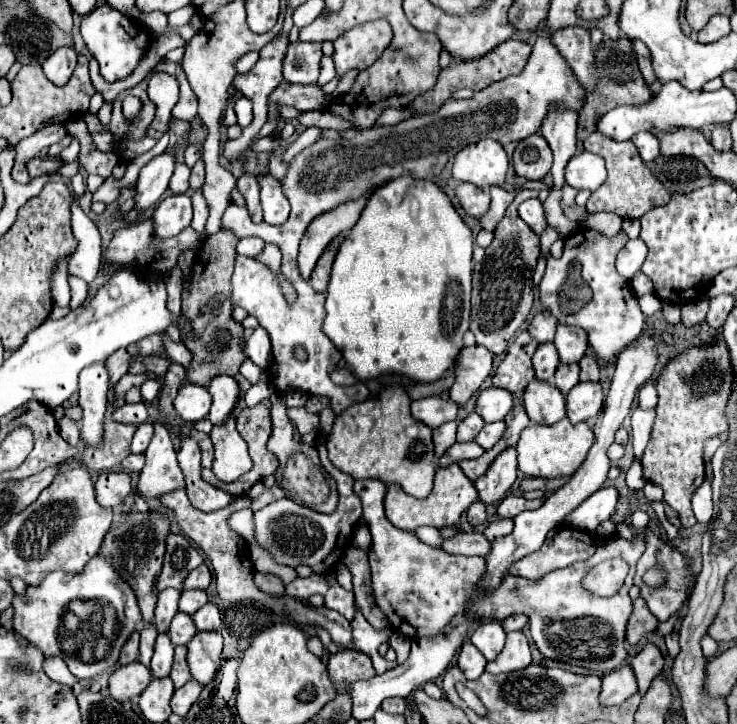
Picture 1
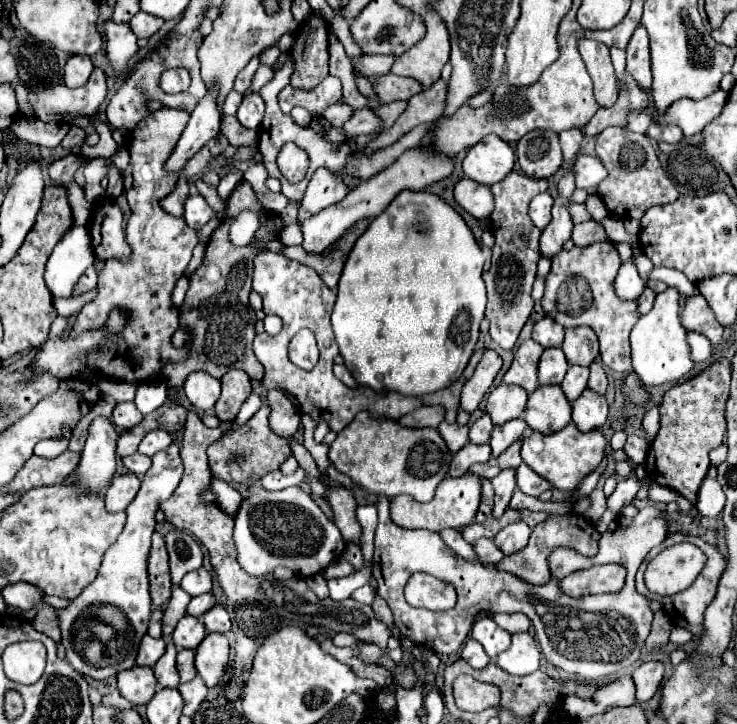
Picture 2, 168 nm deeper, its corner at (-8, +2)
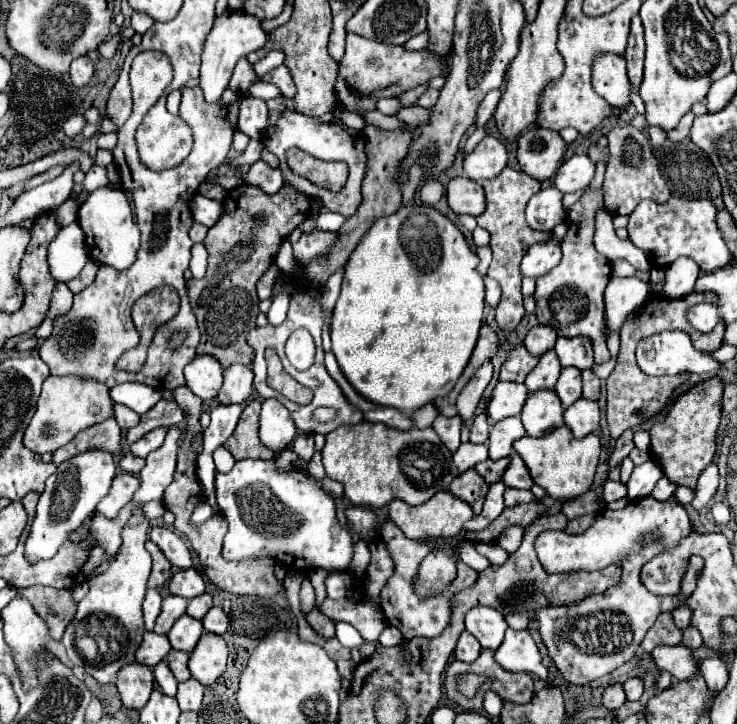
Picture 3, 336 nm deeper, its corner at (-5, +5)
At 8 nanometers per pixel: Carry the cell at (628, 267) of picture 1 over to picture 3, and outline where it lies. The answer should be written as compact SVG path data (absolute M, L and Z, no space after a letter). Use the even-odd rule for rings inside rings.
M612 277L606 287L604 313L608 335L618 331L626 317L648 299L648 285L636 277Z

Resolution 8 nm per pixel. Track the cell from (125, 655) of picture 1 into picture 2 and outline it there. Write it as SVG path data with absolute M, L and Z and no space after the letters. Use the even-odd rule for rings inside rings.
M149 634L143 636L141 644L139 644L139 654L137 654L137 664L141 666L153 666L165 652L165 642L159 638L151 638Z

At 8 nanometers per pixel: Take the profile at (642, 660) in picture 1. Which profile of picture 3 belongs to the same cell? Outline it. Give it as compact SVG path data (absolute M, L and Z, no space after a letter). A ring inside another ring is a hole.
M632 677L624 683L624 691L626 691L628 701L638 701L642 697L642 689L644 689L642 679L638 679L638 677Z

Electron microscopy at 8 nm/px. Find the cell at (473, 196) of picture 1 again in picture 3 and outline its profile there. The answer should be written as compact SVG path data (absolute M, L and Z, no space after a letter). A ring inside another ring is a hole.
M454 177L446 187L446 197L454 213L468 213L476 217L486 207L482 185L468 177Z

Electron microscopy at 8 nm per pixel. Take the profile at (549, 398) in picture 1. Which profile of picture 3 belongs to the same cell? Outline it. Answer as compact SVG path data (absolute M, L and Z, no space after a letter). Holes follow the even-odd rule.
M542 389L528 395L528 401L520 413L524 429L530 437L542 437L548 429L564 425L562 403L554 391Z

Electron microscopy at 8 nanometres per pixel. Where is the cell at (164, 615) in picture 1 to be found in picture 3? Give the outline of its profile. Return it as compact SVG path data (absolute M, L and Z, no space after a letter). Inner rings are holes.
M168 595L162 603L162 613L156 619L154 625L154 633L168 633L172 629L172 625L176 623L178 617L182 617L186 613L186 599L184 597L176 597L176 595Z

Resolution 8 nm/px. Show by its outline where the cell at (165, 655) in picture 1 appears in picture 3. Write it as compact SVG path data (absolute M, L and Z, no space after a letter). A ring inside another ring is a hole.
M160 661L160 665L154 667L154 687L156 687L160 693L168 695L168 697L176 697L176 687L178 687L178 683L176 683L172 671L168 669L166 661Z

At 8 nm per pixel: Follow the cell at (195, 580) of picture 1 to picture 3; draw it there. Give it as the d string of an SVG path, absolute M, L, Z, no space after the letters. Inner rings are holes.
M182 569L178 571L168 585L172 595L180 595L186 599L194 599L198 595L204 593L204 579L200 577L200 573L196 569Z

